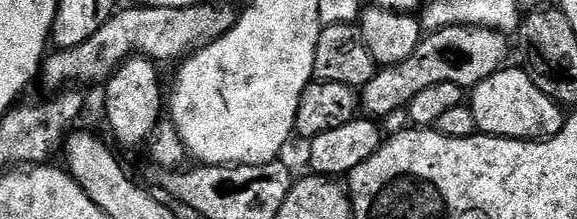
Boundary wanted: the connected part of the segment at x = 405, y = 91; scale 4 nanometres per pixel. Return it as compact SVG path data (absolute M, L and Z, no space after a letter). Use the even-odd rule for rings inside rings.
M443 26L440 30L426 33L422 37L421 43L415 48L415 52L411 52L411 56L407 56L407 60L396 62L394 66L378 69L377 75L367 85L360 87L360 109L370 119L384 120L388 114L394 114L396 110L405 110L409 102L419 92L423 92L423 88L429 88L431 84L455 84L462 88L477 86L487 76L491 76L508 63L505 61L509 58L509 46L511 50L511 42L506 35L486 26Z

